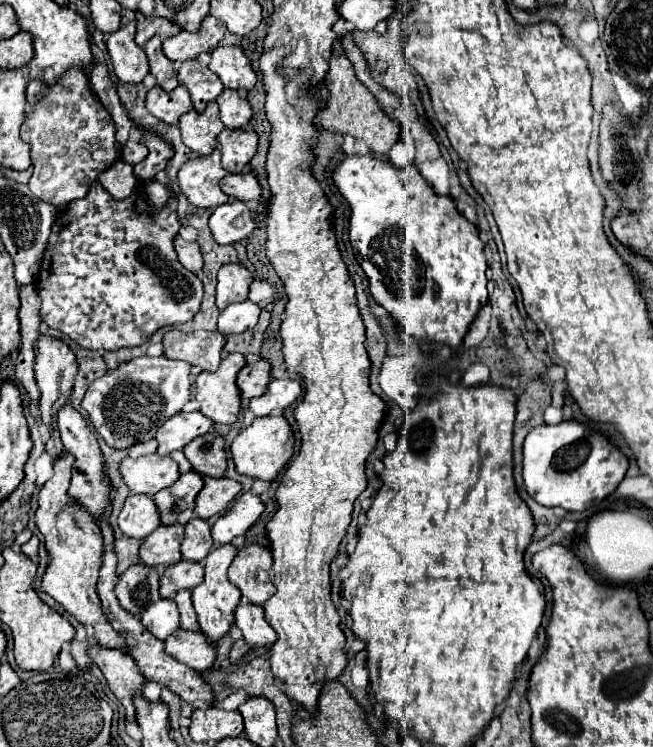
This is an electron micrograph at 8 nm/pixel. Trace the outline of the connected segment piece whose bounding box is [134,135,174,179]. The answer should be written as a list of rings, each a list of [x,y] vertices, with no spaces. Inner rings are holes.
[[[144,135],[142,143],[148,147],[150,153],[142,163],[134,165],[134,175],[138,179],[150,179],[166,167],[166,163],[174,155],[174,151],[172,151],[172,147],[168,147],[168,143],[164,143],[164,139],[156,139],[156,135]]]

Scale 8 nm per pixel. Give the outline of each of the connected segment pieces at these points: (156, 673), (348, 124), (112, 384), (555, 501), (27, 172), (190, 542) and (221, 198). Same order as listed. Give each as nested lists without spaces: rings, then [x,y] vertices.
[[[104,515],[104,523],[100,525],[102,527],[102,535],[104,535],[104,561],[102,561],[102,569],[100,569],[100,583],[98,583],[98,595],[100,595],[100,601],[102,601],[102,609],[104,613],[108,615],[108,621],[110,625],[126,639],[126,645],[130,649],[130,655],[132,659],[136,661],[136,665],[140,667],[140,673],[148,679],[148,681],[156,681],[160,685],[164,685],[166,689],[174,691],[176,695],[180,695],[184,701],[188,703],[194,703],[194,701],[204,701],[204,703],[216,703],[216,697],[214,697],[214,691],[212,687],[202,679],[202,675],[196,671],[196,669],[190,669],[186,667],[184,663],[178,663],[176,659],[172,659],[170,655],[164,653],[164,645],[160,643],[160,639],[154,639],[152,633],[148,633],[144,629],[144,625],[134,617],[134,615],[128,615],[128,611],[124,611],[118,603],[116,603],[116,597],[114,597],[114,587],[118,583],[118,577],[116,577],[116,555],[114,555],[114,535],[112,535],[112,529],[110,529],[110,523],[108,523],[108,515]]]
[[[342,49],[334,51],[330,57],[330,69],[324,77],[324,85],[328,89],[328,99],[316,119],[324,125],[324,129],[330,129],[334,133],[346,135],[350,133],[352,137],[364,141],[372,153],[376,155],[386,155],[388,149],[392,147],[394,141],[400,139],[400,127],[380,109],[376,97],[368,91],[368,87],[356,77],[354,65],[350,59],[344,55]]]
[[[134,357],[126,363],[120,363],[116,369],[106,371],[104,377],[96,379],[92,387],[88,387],[82,409],[88,413],[94,429],[98,435],[114,449],[128,449],[136,445],[138,441],[144,443],[148,439],[154,439],[156,431],[176,413],[182,411],[182,407],[190,401],[190,363],[186,361],[172,361],[168,357]]]
[[[578,421],[538,425],[524,439],[524,483],[540,505],[586,511],[608,497],[624,479],[628,457],[606,435],[590,433]]]
[[[32,167],[24,169],[24,171],[14,171],[14,169],[2,169],[2,175],[16,181],[16,183],[28,183],[30,175],[32,175]]]
[[[194,517],[192,523],[188,523],[186,531],[184,531],[182,557],[188,561],[200,561],[210,553],[210,549],[212,549],[210,525],[208,525],[208,521]]]
[[[214,149],[206,157],[190,159],[178,173],[180,191],[196,207],[214,209],[222,203],[228,203],[230,197],[220,191],[220,179],[226,171],[220,165],[220,151]]]

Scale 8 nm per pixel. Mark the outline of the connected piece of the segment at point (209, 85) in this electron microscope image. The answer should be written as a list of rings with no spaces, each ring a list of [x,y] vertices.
[[[198,59],[184,61],[178,69],[178,79],[188,87],[196,111],[204,111],[206,103],[214,101],[222,93],[220,77],[212,73],[208,67],[200,65]]]

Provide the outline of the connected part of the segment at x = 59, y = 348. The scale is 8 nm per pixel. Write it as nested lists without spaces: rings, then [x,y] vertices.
[[[40,337],[40,343],[36,343],[36,383],[40,389],[40,419],[44,425],[50,427],[52,437],[58,437],[58,425],[56,425],[56,417],[58,411],[68,403],[70,395],[72,395],[72,385],[78,373],[78,363],[74,353],[70,351],[68,345],[64,345],[60,339],[54,337]]]

